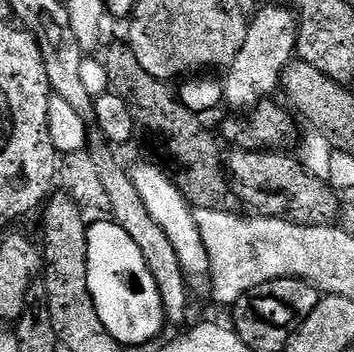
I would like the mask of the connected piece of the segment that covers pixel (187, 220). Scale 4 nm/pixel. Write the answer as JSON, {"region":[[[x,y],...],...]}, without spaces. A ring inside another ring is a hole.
{"region":[[[159,164],[156,165],[140,165],[136,170],[131,170],[130,176],[134,187],[138,195],[142,195],[142,203],[146,203],[146,211],[150,211],[154,223],[158,223],[158,227],[166,231],[166,239],[174,243],[174,251],[178,251],[178,259],[185,274],[192,279],[200,276],[203,278],[208,271],[208,252],[200,228],[196,226],[193,206],[178,191],[175,180],[169,177]]]}

